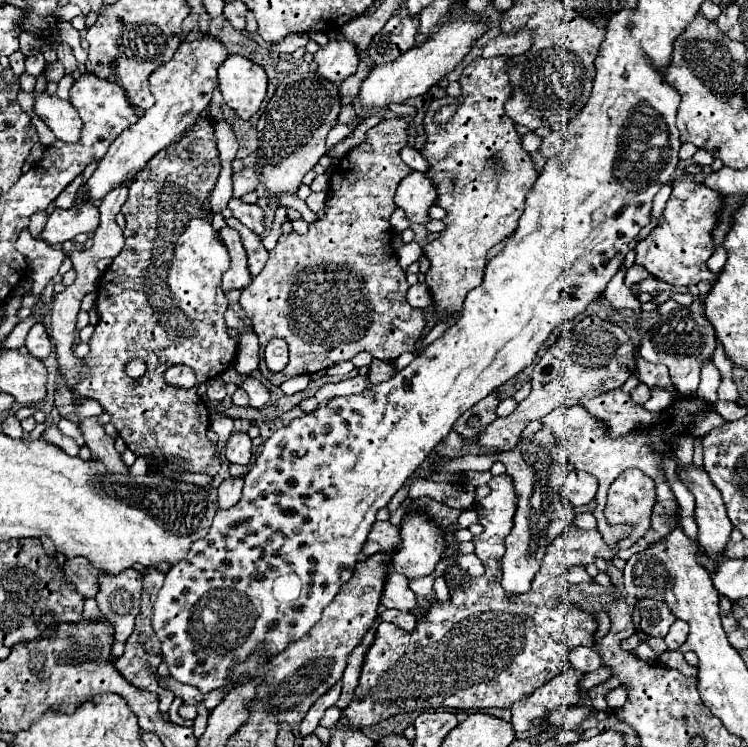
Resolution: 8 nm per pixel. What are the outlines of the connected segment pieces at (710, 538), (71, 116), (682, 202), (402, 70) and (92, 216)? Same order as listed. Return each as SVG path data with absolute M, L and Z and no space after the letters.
M694 463L680 467L678 477L696 497L694 519L698 525L698 543L712 559L716 559L722 555L722 545L730 541L732 531L720 491L712 483L706 469Z
M36 95L34 113L54 131L60 141L78 143L82 135L82 119L70 101L62 101L56 95Z
M690 175L674 179L674 191L666 203L662 223L636 245L636 263L646 267L654 277L672 285L696 285L700 281L714 281L714 273L708 271L706 261L710 259L712 229L716 225L716 211L720 211L722 197L702 183L694 183Z
M462 19L462 21L444 23L438 33L426 39L424 45L410 49L410 53L404 53L402 57L398 57L398 61L392 61L390 65L372 67L372 71L360 85L358 105L362 109L386 109L390 103L404 103L408 99L424 95L432 85L436 85L464 59L474 39L478 39L484 31L486 25L480 21L474 23L470 19Z
M82 205L82 209L54 209L48 215L46 227L40 233L40 239L56 245L64 243L68 239L74 239L78 233L92 235L100 223L98 207L94 205Z

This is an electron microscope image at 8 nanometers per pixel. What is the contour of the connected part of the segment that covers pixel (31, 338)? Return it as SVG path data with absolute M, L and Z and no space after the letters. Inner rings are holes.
M36 323L26 337L26 347L30 351L30 355L34 355L36 359L46 359L52 353L52 343L50 337L46 333L46 327L42 323Z

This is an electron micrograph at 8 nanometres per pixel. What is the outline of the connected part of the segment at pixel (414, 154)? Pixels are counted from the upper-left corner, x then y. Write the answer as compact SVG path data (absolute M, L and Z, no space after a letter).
M404 147L404 149L400 151L400 157L402 157L402 161L404 161L404 163L406 163L410 169L416 169L416 171L426 173L428 165L426 165L426 161L422 159L420 151L416 151L414 147Z

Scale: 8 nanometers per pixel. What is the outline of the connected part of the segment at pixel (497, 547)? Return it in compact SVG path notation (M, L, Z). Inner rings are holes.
M510 475L492 477L488 487L492 489L490 495L478 505L484 533L474 537L474 553L482 559L486 573L472 577L470 587L460 591L452 589L454 583L450 583L450 601L434 601L426 617L418 621L414 633L402 633L394 623L378 625L374 641L364 655L354 699L342 709L350 729L360 731L400 711L510 707L514 701L526 699L552 677L566 671L566 667L570 667L568 653L574 647L592 647L596 619L582 613L582 609L574 609L574 605L562 605L558 593L570 587L564 579L568 567L584 567L592 563L594 557L612 559L616 551L608 549L598 531L584 531L570 525L548 547L542 567L532 581L532 589L522 597L506 597L500 587L500 559L518 497Z

